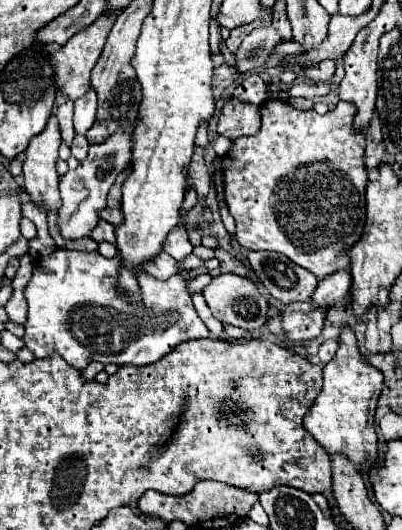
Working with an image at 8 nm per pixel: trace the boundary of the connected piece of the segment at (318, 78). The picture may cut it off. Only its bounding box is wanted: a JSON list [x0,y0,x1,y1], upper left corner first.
[305,60,335,82]

